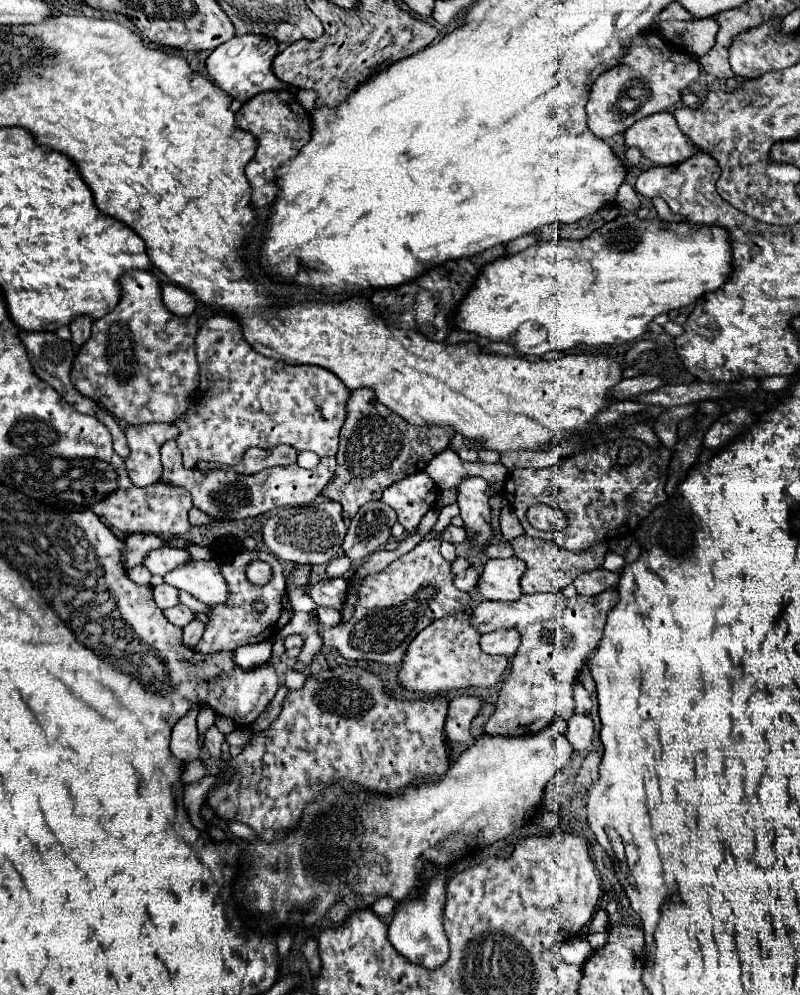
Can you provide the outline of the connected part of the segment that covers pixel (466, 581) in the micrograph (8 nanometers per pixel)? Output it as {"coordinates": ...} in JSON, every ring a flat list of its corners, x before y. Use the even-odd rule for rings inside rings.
{"coordinates":[[472,566,466,572,458,574,454,580,454,586,462,592,472,592,476,588,476,584,478,584,478,572]]}

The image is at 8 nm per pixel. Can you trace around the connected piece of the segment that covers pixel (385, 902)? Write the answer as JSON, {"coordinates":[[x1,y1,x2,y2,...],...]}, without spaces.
{"coordinates":[[382,896,372,904,372,910,378,916,388,916,388,914,394,912,394,900,390,896]]}

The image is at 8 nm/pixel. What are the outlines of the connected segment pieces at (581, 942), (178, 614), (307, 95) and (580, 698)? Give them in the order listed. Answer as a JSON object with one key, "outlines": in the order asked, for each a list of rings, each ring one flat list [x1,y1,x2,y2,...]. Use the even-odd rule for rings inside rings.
{"outlines":[[[570,936,560,944,560,956,564,962,574,966,584,966,588,956,592,954,592,946,584,936]],[[180,604,180,606,176,606,176,608,168,608,168,610,164,610,164,616,166,616,172,624,184,628,188,622,192,622,192,620,196,618,196,612,190,610,188,606]],[[300,90,298,92,298,102,308,110,308,112,312,112,314,108,316,108,316,100,318,100,318,92,314,92,314,90]],[[576,682,576,686,574,686,574,702,576,702,574,712,578,712,578,714,590,714,592,700,590,700,590,694,584,690,584,686,580,682]]]}

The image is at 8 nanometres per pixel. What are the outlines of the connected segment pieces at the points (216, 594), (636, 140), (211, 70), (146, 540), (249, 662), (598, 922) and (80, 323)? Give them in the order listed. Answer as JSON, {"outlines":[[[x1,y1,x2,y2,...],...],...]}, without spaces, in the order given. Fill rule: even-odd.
{"outlines":[[[194,560,184,568,176,568,168,572,164,580,174,588,192,594,194,598,198,598,208,606,226,604,228,600,228,584,220,572,218,562,214,560,210,562]],[[658,112,656,116,638,120,628,132,624,132,624,138,626,146,638,146,642,156,660,166,684,162,698,152,696,144,680,132,670,112]],[[256,34,234,36,232,40,220,44,208,56,206,70,222,90,226,90,234,100,240,100,240,102,248,102,252,96,266,92,266,90,296,92,294,86,284,84,272,72,272,60,276,54,278,54,278,42,272,38,264,38,264,36,256,36]],[[132,534,126,538,126,554,124,554,124,566,126,568,134,568,134,566,142,566,144,558,156,550,166,546,166,540,162,540,160,536,154,534]],[[270,642,240,646,236,650,236,664,242,666,242,668,254,668,254,666,268,662,270,656,272,656,272,644]],[[600,908,598,912,596,912,596,916,592,918,592,922,590,922,590,926,588,926,588,934,590,932,608,932,608,926,610,926,610,918,608,918,608,912,604,910,604,908]],[[80,318,80,320,74,320,72,324,70,324,70,332,72,332,72,342,74,344,78,344,78,346,82,346,86,340,88,340,88,336,90,336,90,328,92,328,92,320,88,320,88,318]]]}

